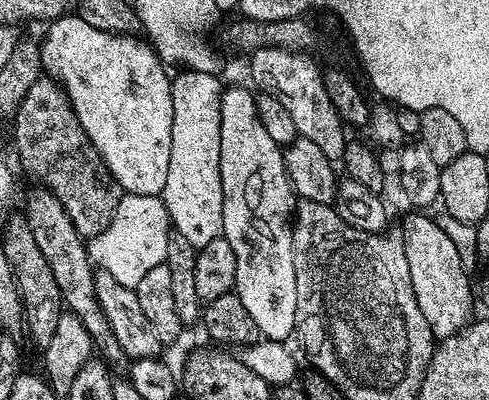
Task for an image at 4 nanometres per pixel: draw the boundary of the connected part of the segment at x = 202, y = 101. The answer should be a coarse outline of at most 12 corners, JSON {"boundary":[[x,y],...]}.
{"boundary":[[214,74],[171,81],[174,233],[223,233],[221,108]]}

